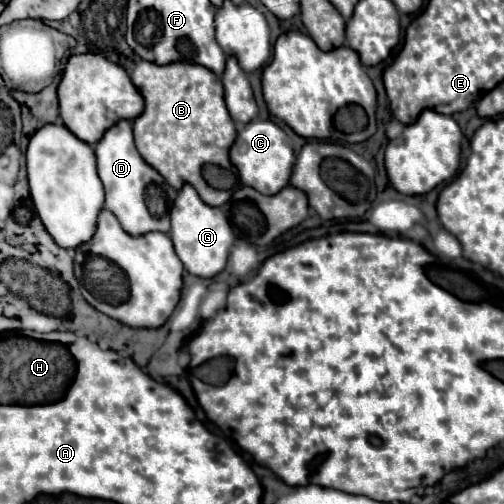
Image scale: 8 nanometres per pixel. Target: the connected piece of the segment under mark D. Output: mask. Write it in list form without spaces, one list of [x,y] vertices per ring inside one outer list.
[[[122,119],[114,127],[110,127],[110,131],[106,131],[106,135],[94,145],[94,153],[98,157],[98,175],[106,189],[104,207],[118,217],[122,229],[134,237],[140,237],[152,231],[168,233],[170,231],[168,215],[154,217],[146,205],[146,187],[152,183],[164,183],[164,179],[138,155],[134,147],[130,121]]]

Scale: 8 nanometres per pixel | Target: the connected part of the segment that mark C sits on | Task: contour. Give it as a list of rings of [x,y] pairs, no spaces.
[[[254,119],[246,123],[244,129],[238,133],[238,139],[230,149],[230,159],[232,165],[238,169],[240,181],[244,185],[254,187],[262,195],[276,195],[288,185],[296,157],[290,137],[276,123]]]

